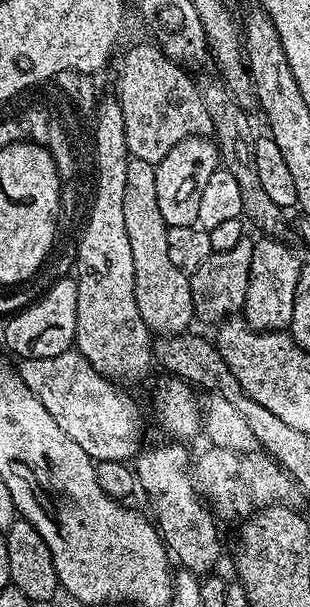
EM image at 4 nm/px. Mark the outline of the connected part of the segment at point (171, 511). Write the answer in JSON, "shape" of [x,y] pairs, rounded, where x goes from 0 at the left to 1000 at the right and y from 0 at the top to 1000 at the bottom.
{"shape":[[[581,728],[542,730],[555,731],[532,738],[490,738],[481,745],[455,743],[435,753],[439,789],[448,802],[477,809],[477,824],[490,829],[487,848],[545,911],[565,921],[571,916],[594,928],[584,931],[623,949],[658,952],[694,937],[684,934],[710,923],[710,883],[697,878],[694,860],[684,858],[687,845],[665,835],[619,794],[613,751],[606,758],[606,745],[594,740],[603,736]]]}

